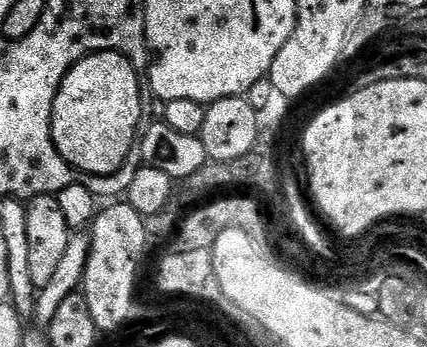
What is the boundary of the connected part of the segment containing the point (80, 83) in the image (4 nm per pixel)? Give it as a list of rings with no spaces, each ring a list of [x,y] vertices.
[[[118,49],[95,51],[77,62],[61,83],[54,107],[57,148],[80,172],[113,175],[136,148],[143,125],[143,79],[130,59]]]

